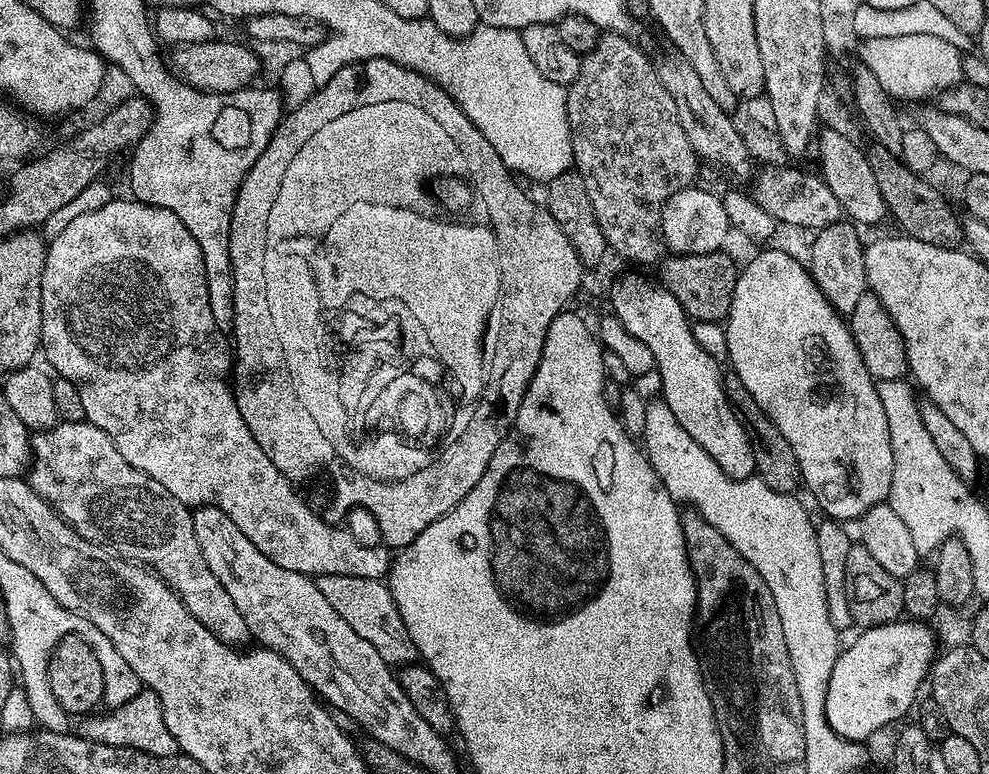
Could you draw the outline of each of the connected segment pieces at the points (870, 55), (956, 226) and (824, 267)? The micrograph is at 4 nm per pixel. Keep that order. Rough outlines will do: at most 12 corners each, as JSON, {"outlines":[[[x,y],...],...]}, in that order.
{"outlines":[[[934,34],[870,38],[859,63],[888,97],[924,100],[963,77]],[[869,143],[870,170],[899,231],[950,248],[962,220],[925,177]],[[857,225],[819,229],[806,255],[841,314],[869,291]]]}

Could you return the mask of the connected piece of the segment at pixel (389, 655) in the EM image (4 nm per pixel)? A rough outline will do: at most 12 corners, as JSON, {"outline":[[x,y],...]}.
{"outline":[[315,577],[389,666],[417,659],[384,580]]}

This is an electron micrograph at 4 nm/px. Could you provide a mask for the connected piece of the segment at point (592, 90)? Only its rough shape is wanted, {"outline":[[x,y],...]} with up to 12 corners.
{"outline":[[601,35],[567,85],[609,249],[659,265],[698,157],[651,60]]}

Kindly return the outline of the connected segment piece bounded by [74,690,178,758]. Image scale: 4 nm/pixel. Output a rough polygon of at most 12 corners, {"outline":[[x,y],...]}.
{"outline":[[158,694],[85,715],[75,735],[158,758],[178,752]]}

